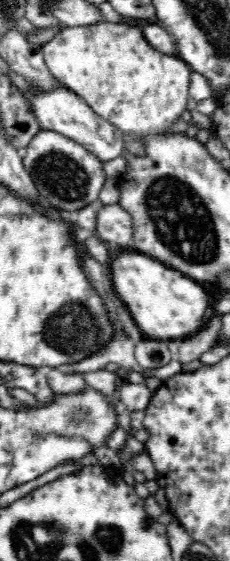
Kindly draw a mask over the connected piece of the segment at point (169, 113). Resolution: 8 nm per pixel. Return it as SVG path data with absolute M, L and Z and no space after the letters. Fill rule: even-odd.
M99 21L83 27L63 27L62 30L42 46L45 64L65 88L87 101L89 107L109 123L128 136L160 134L180 119L187 107L189 75L192 70L181 59L155 51L143 37L139 25Z

